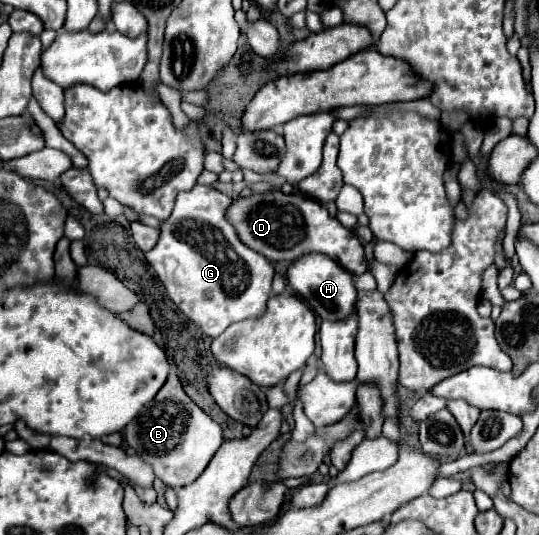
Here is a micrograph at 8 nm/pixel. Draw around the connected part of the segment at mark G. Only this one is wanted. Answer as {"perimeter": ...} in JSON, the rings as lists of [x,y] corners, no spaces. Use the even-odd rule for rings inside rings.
{"perimeter":[[[203,185],[179,193],[171,217],[161,223],[159,243],[145,253],[171,301],[209,337],[219,337],[231,323],[259,317],[273,283],[273,265],[245,247],[225,219],[231,201],[231,197]]]}

